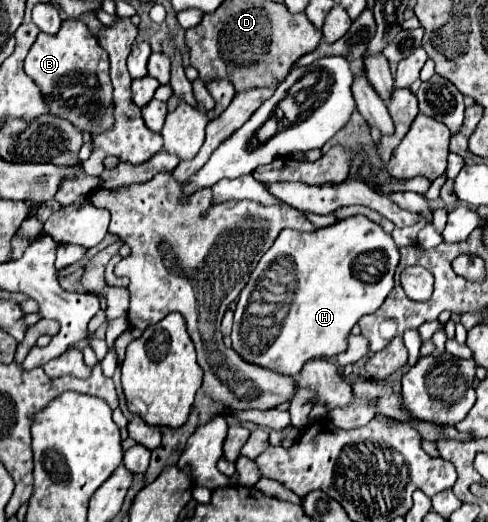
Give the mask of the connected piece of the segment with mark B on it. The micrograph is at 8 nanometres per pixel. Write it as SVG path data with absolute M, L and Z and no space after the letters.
M66 19L58 35L38 33L38 39L24 61L24 71L42 91L50 115L70 121L88 135L98 135L98 131L108 131L114 127L114 89L108 73L110 57L98 39L94 39L86 23Z

